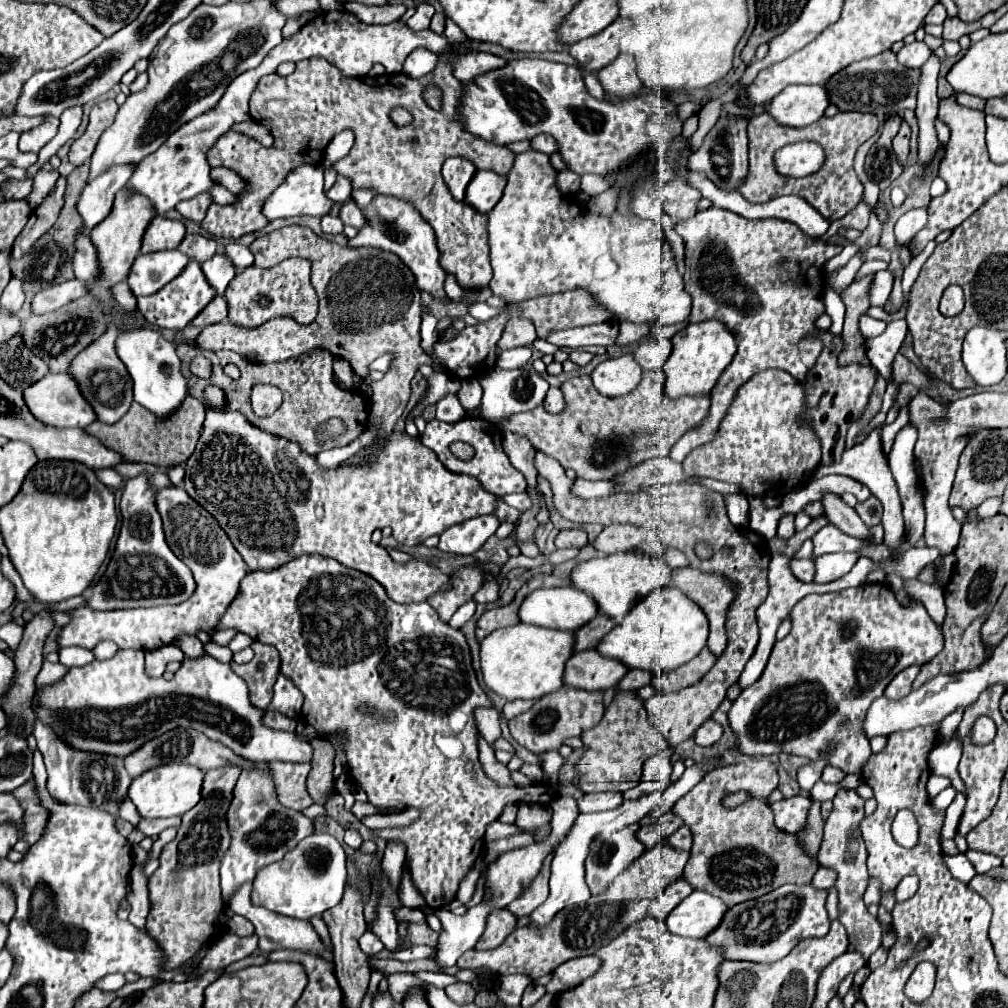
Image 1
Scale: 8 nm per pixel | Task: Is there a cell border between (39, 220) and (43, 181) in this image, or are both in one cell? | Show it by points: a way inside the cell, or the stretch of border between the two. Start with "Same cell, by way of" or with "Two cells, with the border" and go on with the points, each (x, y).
Two cells, with the border (31, 211), (34, 211), (40, 204), (46, 201), (61, 175)

